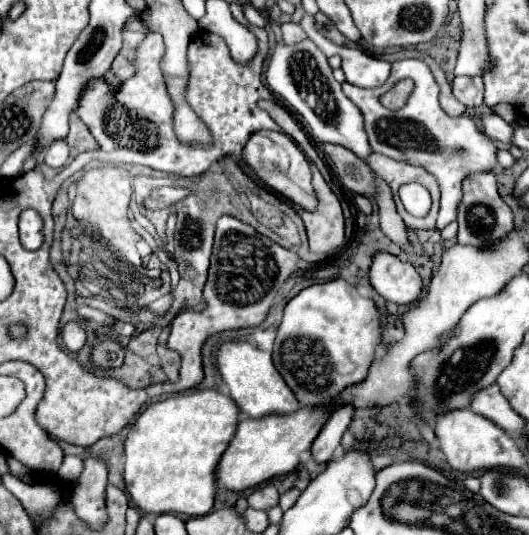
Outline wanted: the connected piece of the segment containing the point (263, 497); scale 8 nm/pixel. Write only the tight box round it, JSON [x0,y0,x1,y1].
[248,484,280,510]

